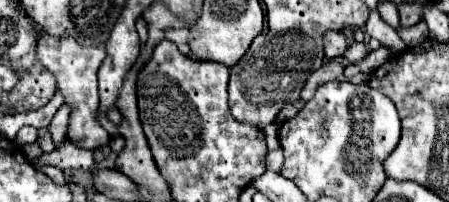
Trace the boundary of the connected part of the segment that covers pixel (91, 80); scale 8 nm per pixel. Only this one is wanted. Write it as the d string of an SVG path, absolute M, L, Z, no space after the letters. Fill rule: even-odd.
M44 34L38 38L36 46L36 62L40 62L48 72L54 74L58 92L64 96L64 104L70 106L70 124L68 124L68 138L78 148L98 148L104 146L110 136L98 122L98 82L96 72L106 58L106 46L80 46L74 38L66 36L50 36Z

